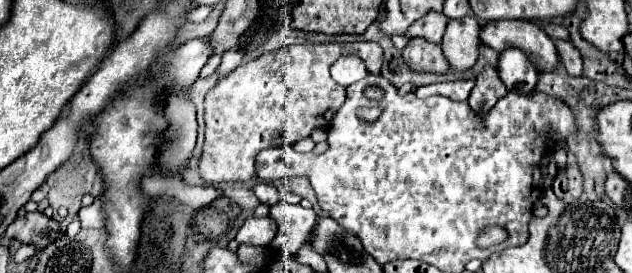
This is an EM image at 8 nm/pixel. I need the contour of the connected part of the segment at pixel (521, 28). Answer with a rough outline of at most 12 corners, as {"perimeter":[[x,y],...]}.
{"perimeter":[[490,22],[480,40],[522,50],[540,72],[560,62],[552,38],[532,22]]}

